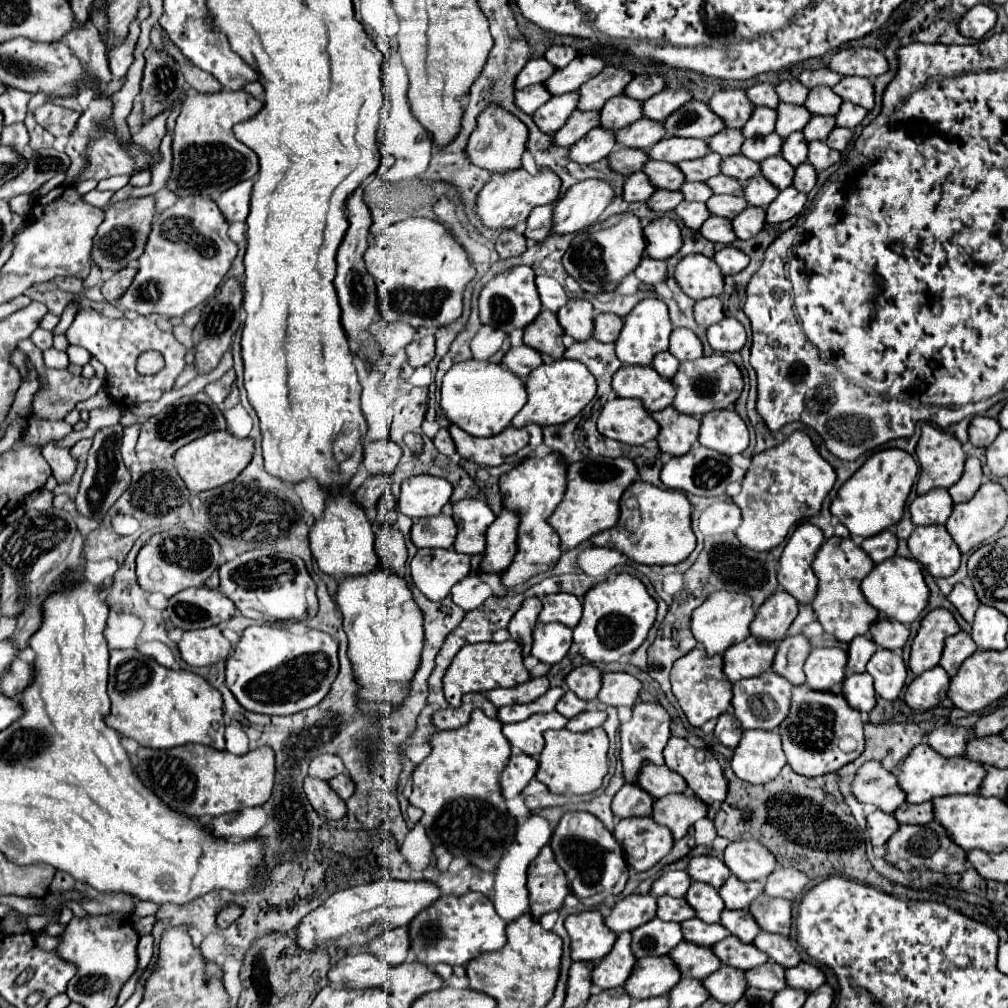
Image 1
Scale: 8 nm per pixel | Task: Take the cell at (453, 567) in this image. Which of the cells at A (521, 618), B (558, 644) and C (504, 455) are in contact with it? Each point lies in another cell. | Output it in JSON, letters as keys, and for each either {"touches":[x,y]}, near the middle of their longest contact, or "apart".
{"A":"apart","B":"apart","C":"apart"}

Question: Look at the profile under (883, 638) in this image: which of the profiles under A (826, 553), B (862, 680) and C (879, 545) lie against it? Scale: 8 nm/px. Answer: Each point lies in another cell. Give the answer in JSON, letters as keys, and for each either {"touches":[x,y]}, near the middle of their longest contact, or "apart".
{"A":{"touches":[872,624]},"B":"apart","C":"apart"}

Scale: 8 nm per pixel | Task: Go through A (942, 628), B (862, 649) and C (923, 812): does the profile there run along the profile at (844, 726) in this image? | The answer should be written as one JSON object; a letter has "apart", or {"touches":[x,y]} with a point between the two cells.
{"A":"apart","B":"apart","C":"apart"}

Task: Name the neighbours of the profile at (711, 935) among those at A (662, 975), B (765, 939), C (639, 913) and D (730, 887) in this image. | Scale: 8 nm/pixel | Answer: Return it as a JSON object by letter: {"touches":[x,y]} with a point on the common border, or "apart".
{"A":"apart","B":"apart","C":"apart","D":"apart"}

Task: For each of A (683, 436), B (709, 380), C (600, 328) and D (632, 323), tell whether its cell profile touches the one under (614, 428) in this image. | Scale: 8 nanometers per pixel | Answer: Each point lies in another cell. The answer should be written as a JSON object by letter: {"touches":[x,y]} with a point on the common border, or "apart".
{"A":{"touches":[656,423]},"B":"apart","C":"apart","D":"apart"}

